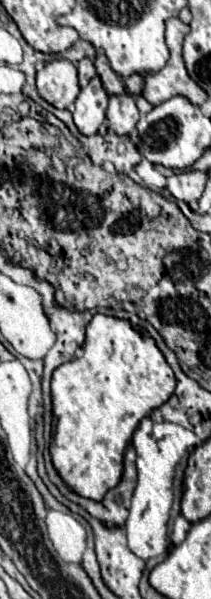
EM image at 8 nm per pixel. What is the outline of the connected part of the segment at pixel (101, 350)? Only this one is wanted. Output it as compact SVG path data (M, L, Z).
M96 313L86 327L84 355L60 365L52 373L52 413L56 415L56 429L50 455L60 479L80 497L102 501L104 493L120 483L124 471L124 451L130 445L138 423L148 417L152 409L158 409L170 399L174 385L174 373L152 339L144 337L128 321Z

